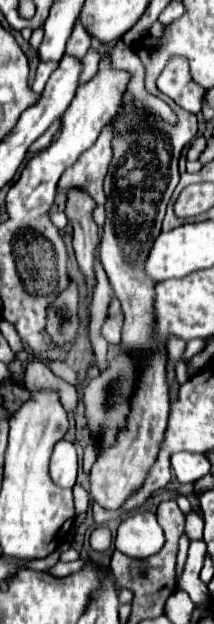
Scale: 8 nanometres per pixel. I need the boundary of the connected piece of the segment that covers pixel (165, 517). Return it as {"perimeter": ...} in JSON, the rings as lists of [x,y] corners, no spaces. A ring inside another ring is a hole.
{"perimeter":[[[164,501],[158,505],[156,515],[158,515],[158,523],[162,525],[164,535],[168,539],[170,551],[172,551],[172,547],[174,547],[174,551],[178,551],[178,539],[184,531],[184,513],[178,509],[176,501]]]}

